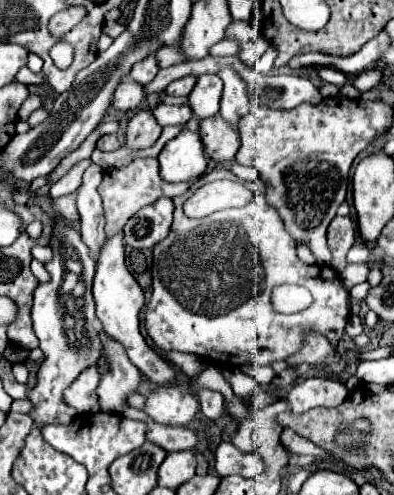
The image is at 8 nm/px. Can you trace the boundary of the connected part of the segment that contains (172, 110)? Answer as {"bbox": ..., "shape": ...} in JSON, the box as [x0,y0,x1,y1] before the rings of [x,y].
{"bbox":[152,103,192,129],"shape":[[[160,103],[152,113],[154,113],[160,127],[178,125],[184,129],[186,123],[192,119],[192,109],[188,105],[164,105],[164,103]]]}

